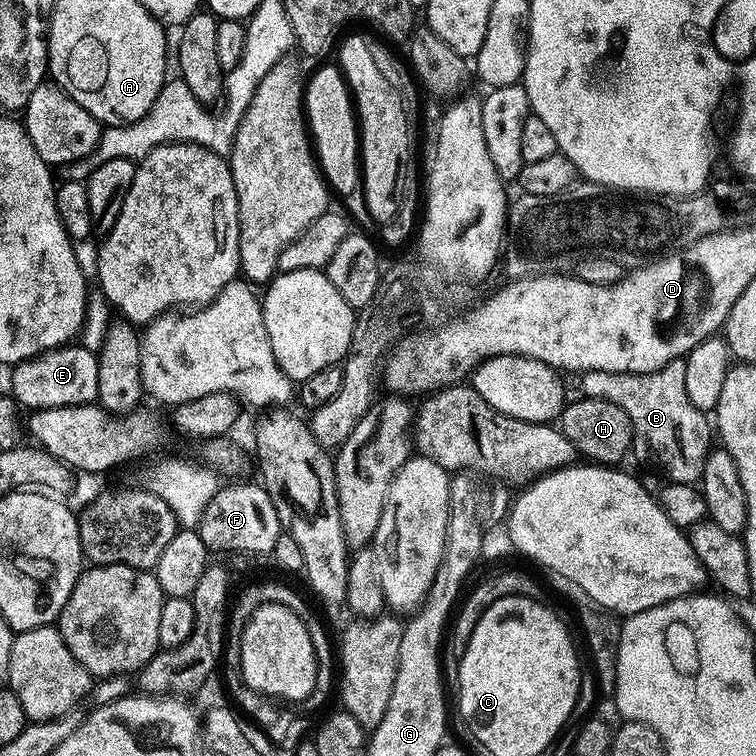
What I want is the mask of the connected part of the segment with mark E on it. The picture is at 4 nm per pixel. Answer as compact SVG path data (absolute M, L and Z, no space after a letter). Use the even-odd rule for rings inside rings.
M61 346L39 352L21 364L15 365L12 372L11 395L17 405L28 410L41 408L67 408L74 404L91 404L97 399L98 356L88 348Z

